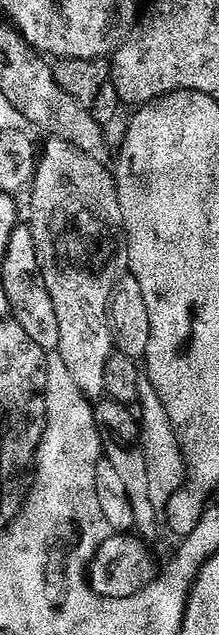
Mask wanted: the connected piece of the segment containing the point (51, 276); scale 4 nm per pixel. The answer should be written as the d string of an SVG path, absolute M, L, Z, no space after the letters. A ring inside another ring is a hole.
M52 138L44 141L43 147L39 152L39 159L37 162L37 171L33 173L31 181L31 193L33 197L29 200L29 221L27 227L29 233L33 235L33 245L37 251L37 261L41 267L41 277L47 286L47 294L51 294L51 302L55 306L55 318L59 322L59 346L56 350L56 355L60 356L63 366L67 366L67 374L71 374L71 378L75 382L75 386L81 395L86 398L92 396L100 397L105 390L105 383L103 382L103 374L105 373L106 360L113 355L114 348L112 344L112 336L109 333L109 321L103 318L106 315L106 307L108 304L109 293L115 287L115 281L112 280L113 263L117 260L117 248L122 247L123 244L123 229L121 226L121 211L119 210L119 202L117 201L117 182L112 171L109 172L96 157L83 155L77 148L71 146L62 140L54 140Z

